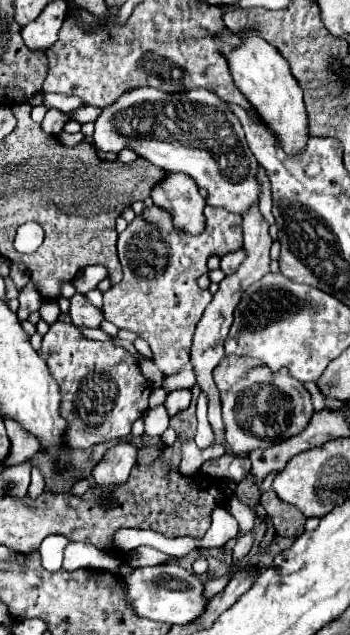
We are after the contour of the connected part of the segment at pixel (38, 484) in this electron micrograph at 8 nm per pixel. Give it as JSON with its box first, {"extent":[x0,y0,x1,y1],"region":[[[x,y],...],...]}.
{"extent":[28,468,44,500],"region":[[[32,468],[30,488],[28,488],[28,496],[34,500],[34,498],[38,498],[38,496],[42,494],[42,490],[44,490],[44,480],[42,480],[42,476],[40,476],[38,468]]]}

